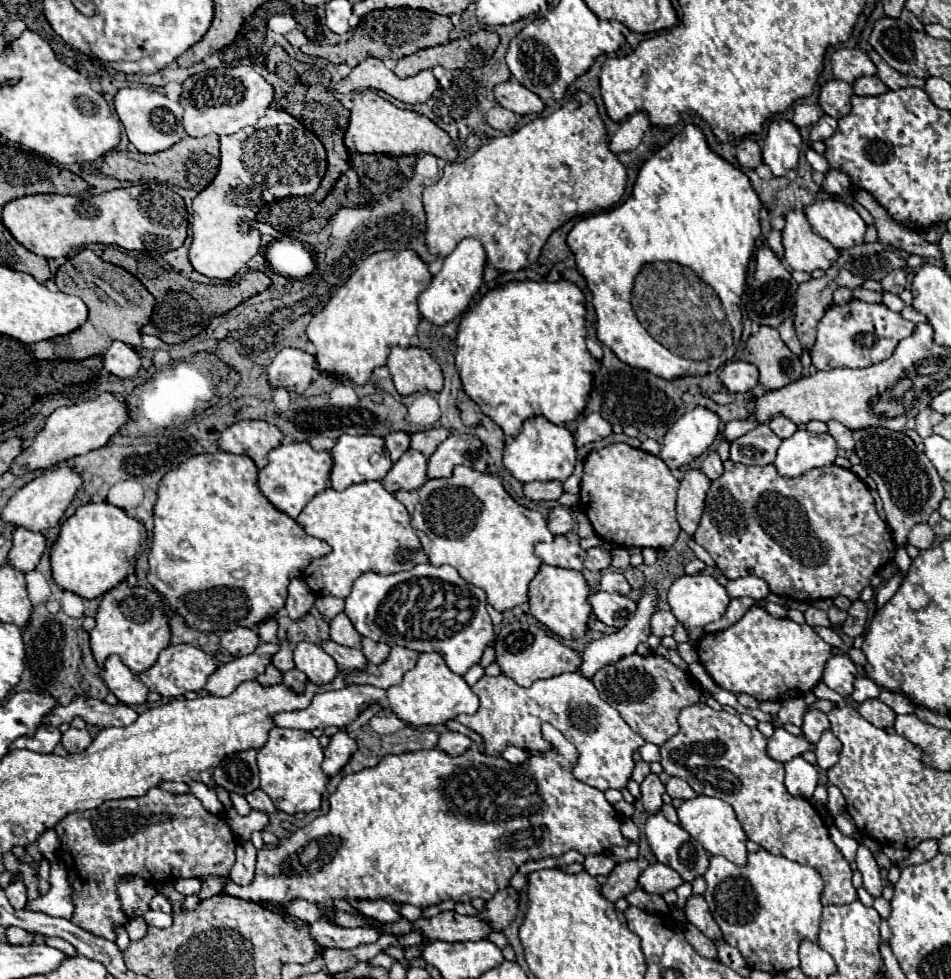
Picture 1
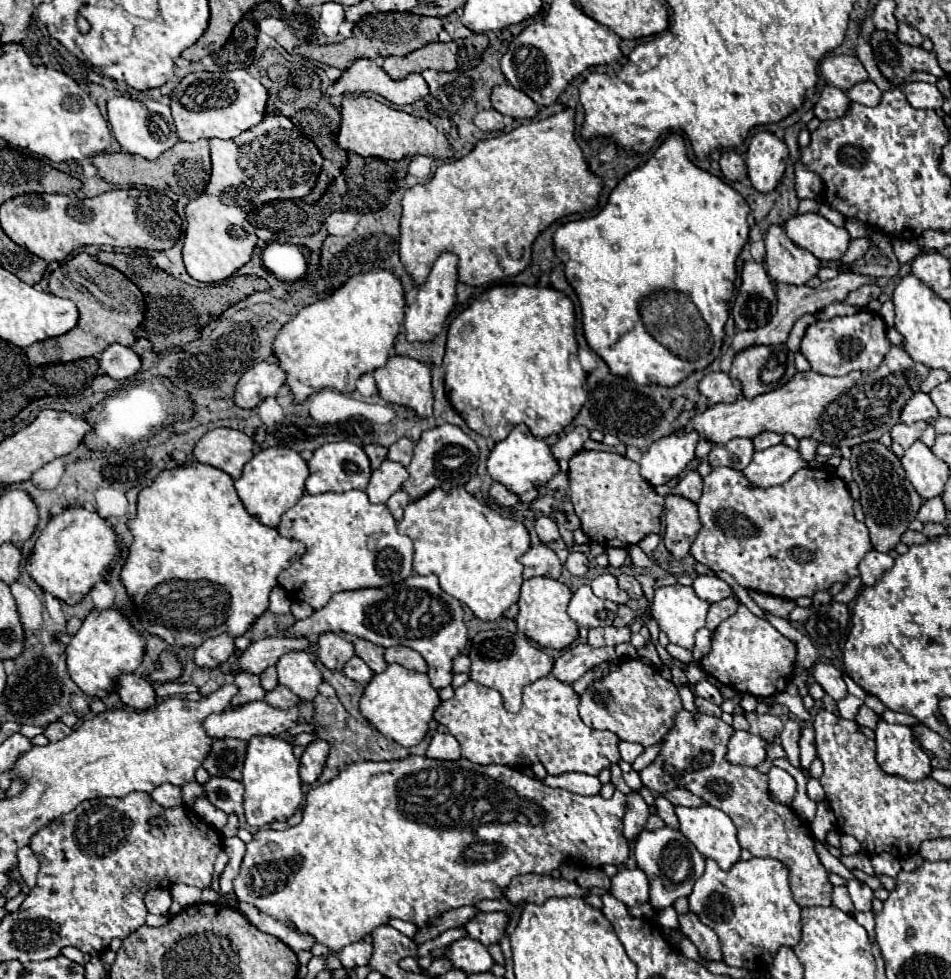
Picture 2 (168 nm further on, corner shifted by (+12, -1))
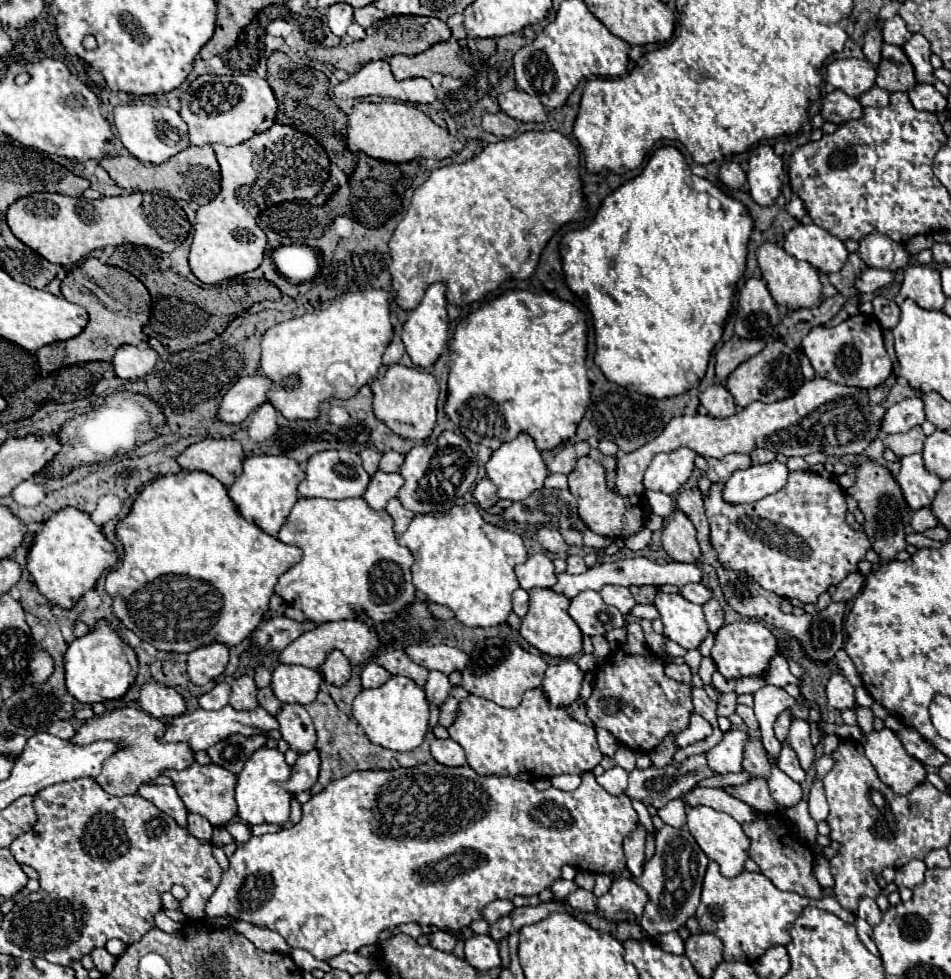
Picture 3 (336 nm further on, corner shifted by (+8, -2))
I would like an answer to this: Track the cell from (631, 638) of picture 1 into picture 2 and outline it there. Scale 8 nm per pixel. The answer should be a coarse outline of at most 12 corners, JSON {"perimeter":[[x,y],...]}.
{"perimeter":[[567,648],[551,674],[573,684],[589,668],[615,662],[615,648]]}

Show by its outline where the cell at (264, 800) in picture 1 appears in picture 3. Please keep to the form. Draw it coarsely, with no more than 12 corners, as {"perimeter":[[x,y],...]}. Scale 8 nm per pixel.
{"perimeter":[[219,765],[163,771],[187,811],[223,827],[237,775]]}

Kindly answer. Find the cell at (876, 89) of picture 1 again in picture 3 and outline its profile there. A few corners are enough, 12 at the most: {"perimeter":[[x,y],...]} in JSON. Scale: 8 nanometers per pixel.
{"perimeter":[[877,85],[859,95],[863,107],[887,107],[889,91]]}

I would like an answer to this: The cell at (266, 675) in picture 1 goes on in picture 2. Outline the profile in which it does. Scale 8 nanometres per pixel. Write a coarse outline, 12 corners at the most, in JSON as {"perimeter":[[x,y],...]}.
{"perimeter":[[239,672],[233,684],[239,692],[231,706],[241,706],[253,700],[263,700],[265,692],[259,676]]}

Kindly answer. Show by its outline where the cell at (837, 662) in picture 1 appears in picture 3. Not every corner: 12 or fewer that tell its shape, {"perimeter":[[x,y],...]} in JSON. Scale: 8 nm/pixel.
{"perimeter":[[839,673],[827,683],[835,709],[855,707],[853,685]]}

